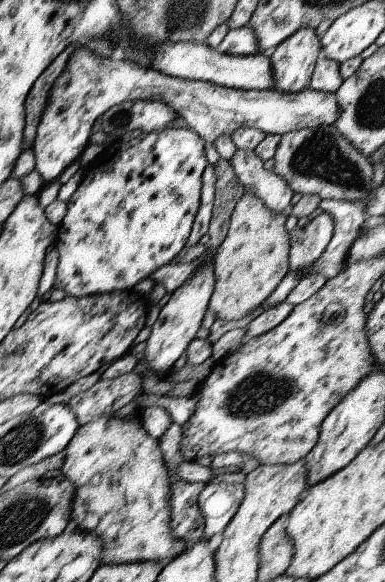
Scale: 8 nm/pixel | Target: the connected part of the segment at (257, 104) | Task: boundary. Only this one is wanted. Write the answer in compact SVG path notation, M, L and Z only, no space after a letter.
M78 47L54 81L32 142L35 169L42 175L44 184L61 180L66 168L80 158L84 148L90 144L92 125L109 108L124 101L151 100L172 107L185 120L186 126L212 144L218 136L231 136L240 127L257 128L266 135L283 135L305 128L334 125L341 113L336 93L317 91L309 86L295 93L274 88L244 90L223 87L210 81L173 77L134 61L101 57L88 47Z

